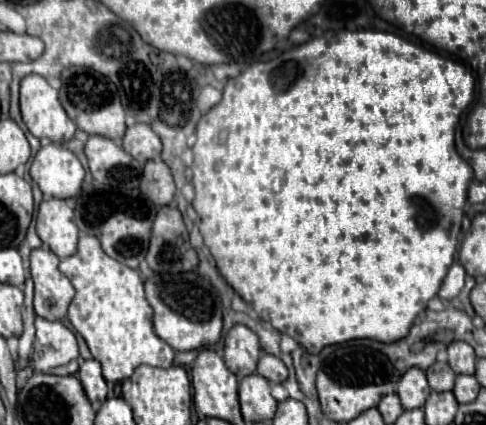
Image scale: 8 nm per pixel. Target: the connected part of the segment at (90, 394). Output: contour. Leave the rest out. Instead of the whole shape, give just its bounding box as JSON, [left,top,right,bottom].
[78,359,108,409]

